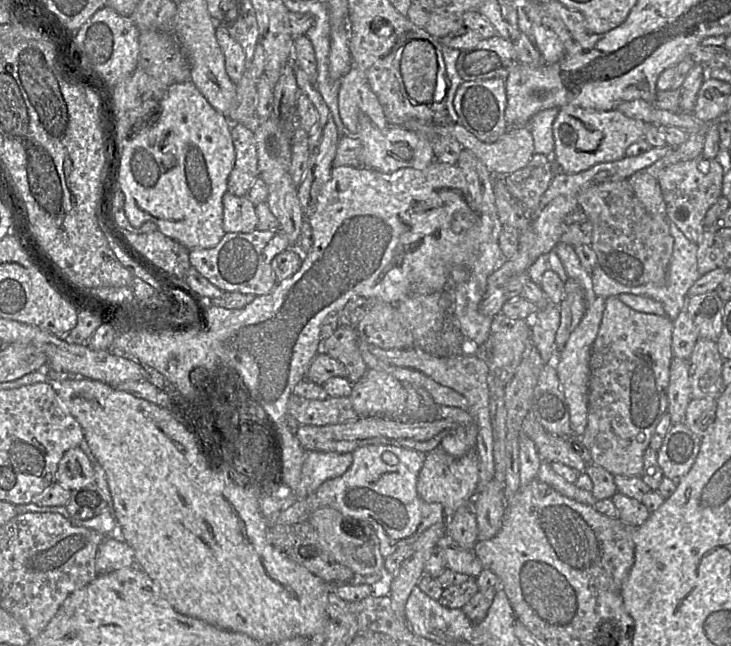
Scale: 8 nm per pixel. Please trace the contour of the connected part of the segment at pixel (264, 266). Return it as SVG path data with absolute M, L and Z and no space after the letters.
M280 231L226 233L216 246L190 251L189 260L193 268L222 291L261 296L269 294L278 283L271 267L273 258L289 248L287 237Z

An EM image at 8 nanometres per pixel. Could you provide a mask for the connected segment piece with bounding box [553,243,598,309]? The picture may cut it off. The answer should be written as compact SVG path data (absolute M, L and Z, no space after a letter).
M558 243L553 251L560 258L569 278L576 280L582 287L586 306L591 304L598 296L593 290L591 275L583 268L574 247Z

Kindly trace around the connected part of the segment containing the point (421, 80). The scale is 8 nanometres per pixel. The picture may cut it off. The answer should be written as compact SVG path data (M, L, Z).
M414 42L402 50L399 71L407 94L418 103L432 103L438 79L438 50L428 42Z

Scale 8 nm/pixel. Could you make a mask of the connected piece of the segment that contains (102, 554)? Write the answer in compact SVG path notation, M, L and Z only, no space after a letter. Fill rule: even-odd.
M106 537L100 545L96 557L98 574L105 574L123 568L135 567L134 550L123 539Z

